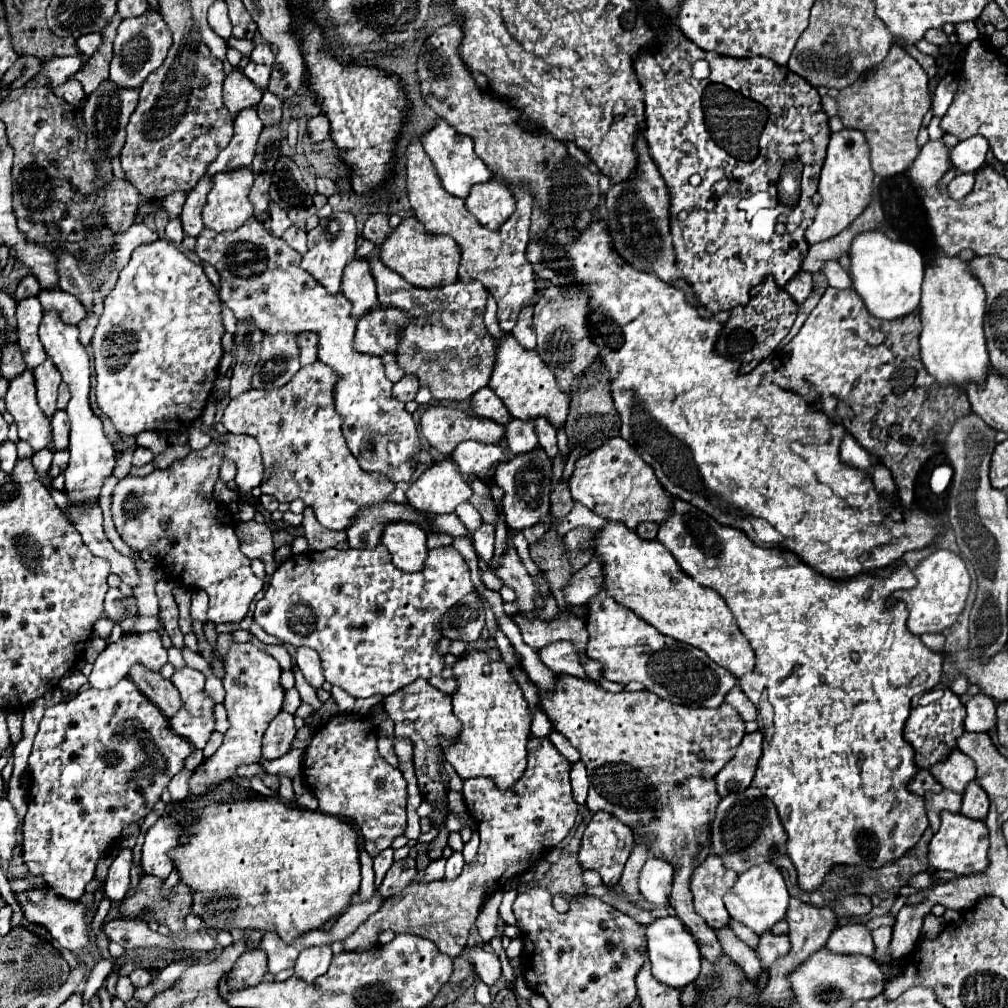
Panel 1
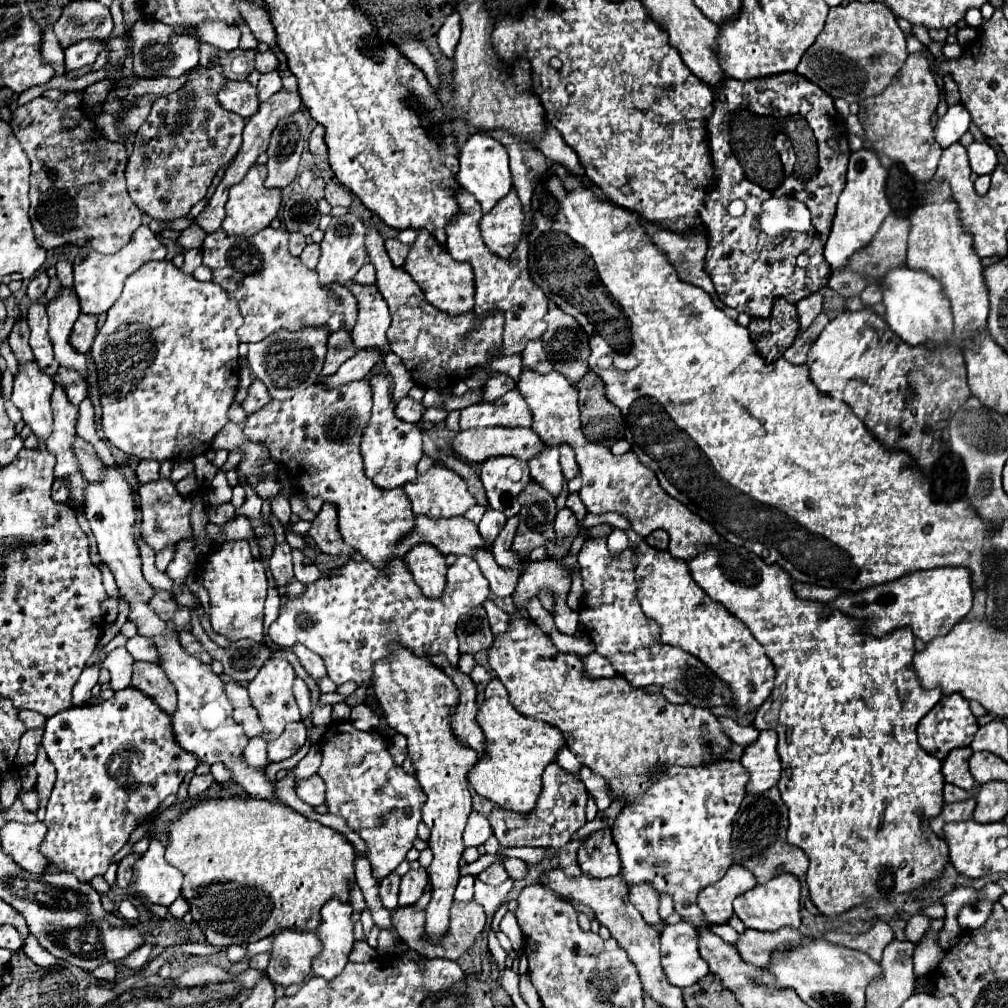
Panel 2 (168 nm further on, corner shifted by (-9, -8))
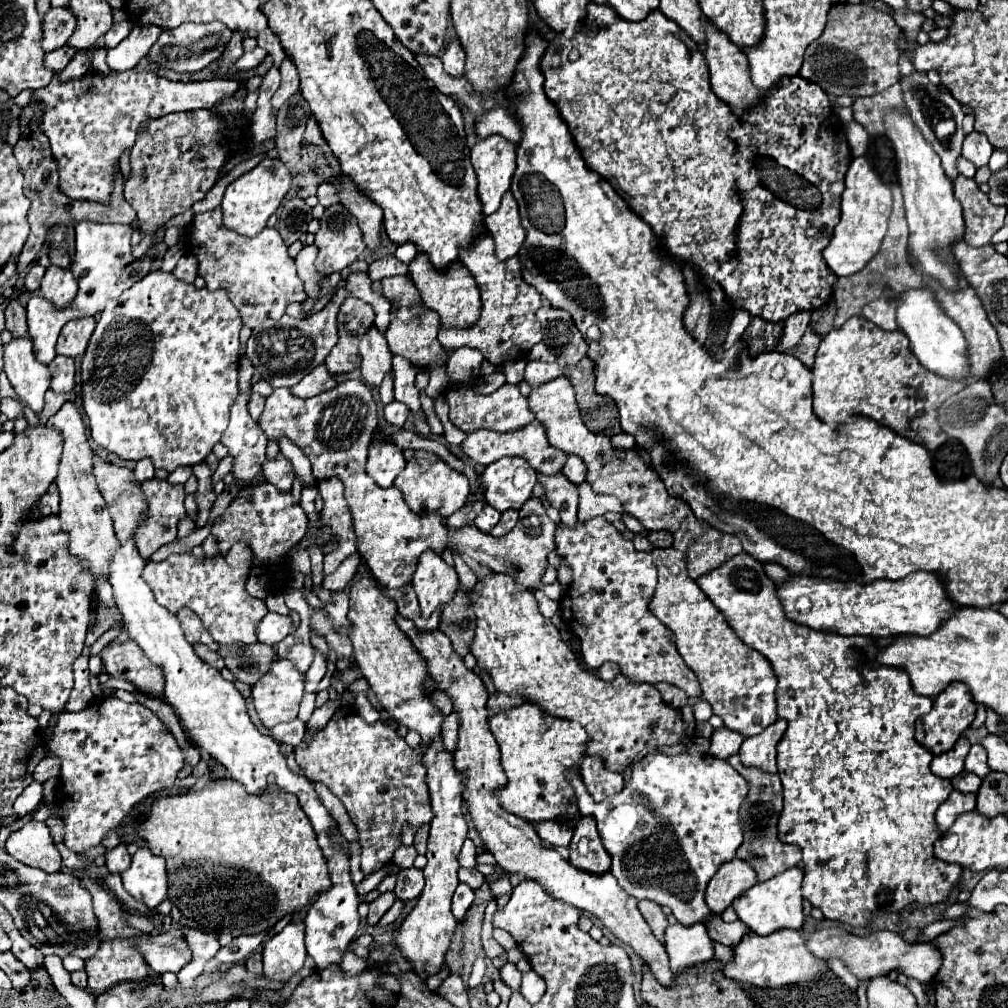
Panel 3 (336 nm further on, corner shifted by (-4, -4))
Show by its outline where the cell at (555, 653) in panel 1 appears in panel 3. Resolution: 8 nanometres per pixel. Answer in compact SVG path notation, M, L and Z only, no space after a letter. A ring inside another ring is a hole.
M603 663L597 671L597 675L603 679L603 681L613 681L617 675L619 675L619 665L615 663Z

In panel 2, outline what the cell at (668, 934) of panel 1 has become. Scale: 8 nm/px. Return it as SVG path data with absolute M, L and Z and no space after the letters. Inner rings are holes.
M680 921L678 925L666 925L660 933L660 941L662 941L662 969L672 985L680 989L690 987L708 975L708 965L702 961L698 953L698 935L692 925L688 925L686 921Z

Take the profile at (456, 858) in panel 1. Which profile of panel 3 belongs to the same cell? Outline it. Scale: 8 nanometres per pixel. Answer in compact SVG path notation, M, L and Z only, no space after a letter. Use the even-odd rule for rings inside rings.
M459 883L457 891L455 891L455 895L453 895L453 915L455 915L459 921L465 917L465 911L471 907L473 899L475 899L473 889L471 889L469 885L465 885L465 883Z

